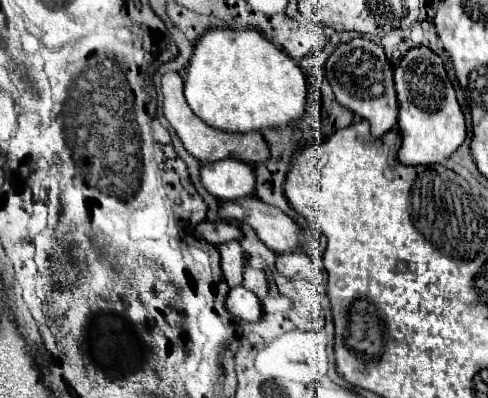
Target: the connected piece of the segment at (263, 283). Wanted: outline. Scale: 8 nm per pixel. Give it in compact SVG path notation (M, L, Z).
M247 264L245 266L245 272L243 272L243 286L247 290L251 290L257 298L263 298L267 294L267 278L265 278L265 272Z

